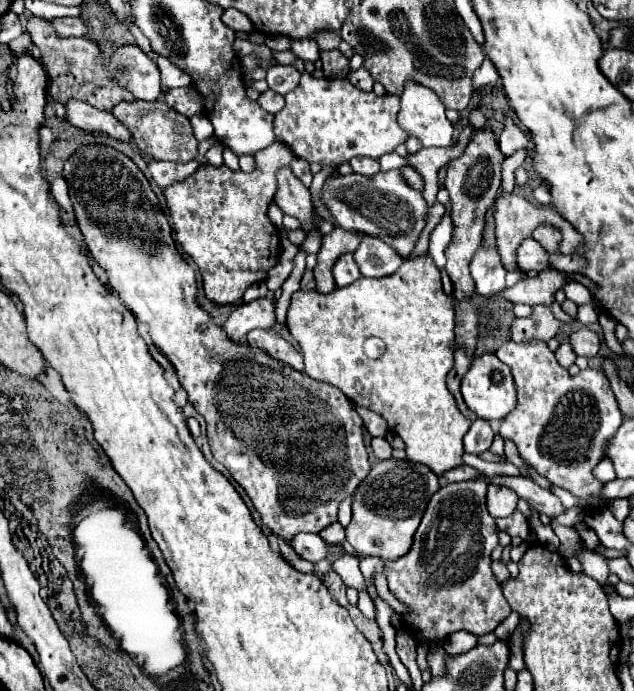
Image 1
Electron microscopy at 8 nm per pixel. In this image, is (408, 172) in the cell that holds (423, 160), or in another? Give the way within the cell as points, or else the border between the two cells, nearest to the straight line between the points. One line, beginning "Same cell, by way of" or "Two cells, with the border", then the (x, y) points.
Two cells, with the border (409, 165), (414, 167), (414, 169), (416, 169), (416, 171), (420, 175), (422, 175), (422, 179), (424, 180), (423, 193)

